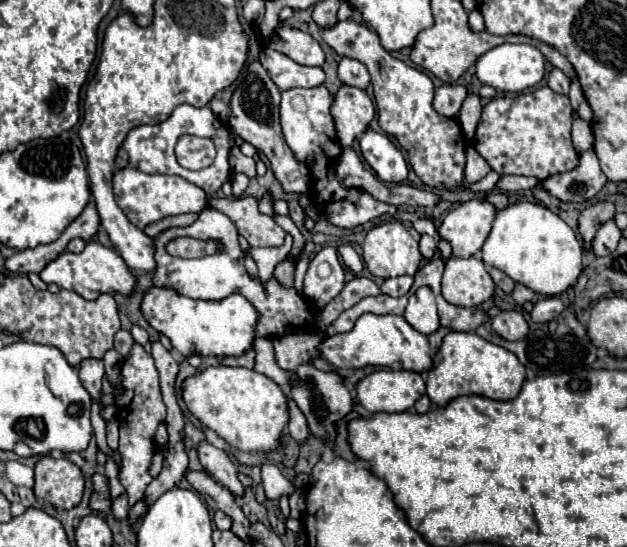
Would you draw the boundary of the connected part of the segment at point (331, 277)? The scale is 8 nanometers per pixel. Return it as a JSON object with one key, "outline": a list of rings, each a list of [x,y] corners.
{"outline":[[[324,246],[310,262],[304,278],[304,294],[316,306],[322,308],[334,300],[344,288],[344,270],[338,260],[338,252],[332,246]]]}

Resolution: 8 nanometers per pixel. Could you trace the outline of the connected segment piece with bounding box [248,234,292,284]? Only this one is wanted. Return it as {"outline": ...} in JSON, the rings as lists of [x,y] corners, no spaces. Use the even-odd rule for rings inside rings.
{"outline":[[[286,234],[284,246],[280,246],[280,248],[250,248],[248,250],[248,254],[258,264],[258,278],[260,278],[262,284],[266,284],[272,278],[272,272],[274,272],[276,264],[286,258],[290,248],[292,248],[292,236]]]}

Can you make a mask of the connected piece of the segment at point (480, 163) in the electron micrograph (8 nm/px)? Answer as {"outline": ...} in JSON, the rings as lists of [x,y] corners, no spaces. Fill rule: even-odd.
{"outline":[[[474,146],[466,148],[466,170],[464,170],[464,180],[466,182],[478,182],[490,172],[488,162],[474,150]]]}

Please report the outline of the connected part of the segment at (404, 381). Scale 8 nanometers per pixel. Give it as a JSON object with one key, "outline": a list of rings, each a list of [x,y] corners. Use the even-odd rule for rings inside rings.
{"outline":[[[376,370],[356,384],[356,400],[368,412],[406,412],[422,394],[426,394],[424,378],[410,370]]]}

